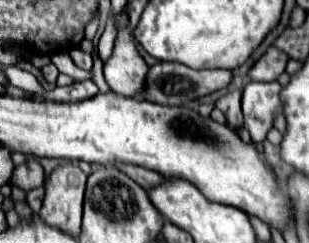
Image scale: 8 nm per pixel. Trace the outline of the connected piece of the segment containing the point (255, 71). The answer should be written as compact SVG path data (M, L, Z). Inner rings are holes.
M268 47L266 53L250 67L248 77L252 81L276 81L276 77L280 73L284 73L286 63L288 63L286 53L274 49L274 47Z

